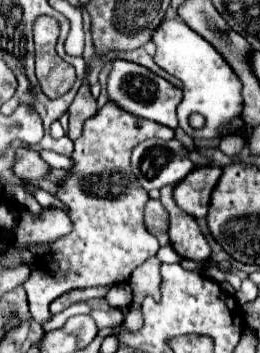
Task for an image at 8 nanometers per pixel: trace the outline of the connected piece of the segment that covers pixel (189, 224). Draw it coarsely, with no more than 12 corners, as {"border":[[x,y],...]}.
{"border":[[161,188],[171,248],[187,260],[207,260],[211,246],[197,220]]}

